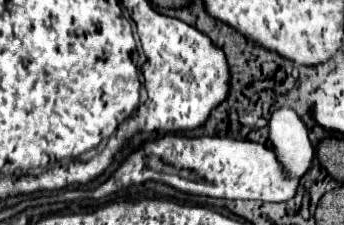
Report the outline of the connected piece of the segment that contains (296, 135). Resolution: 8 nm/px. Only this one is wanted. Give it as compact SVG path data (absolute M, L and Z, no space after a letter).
M286 106L272 114L268 125L276 156L280 156L282 164L288 164L288 176L302 178L314 160L314 146L308 140L306 126L296 112Z

